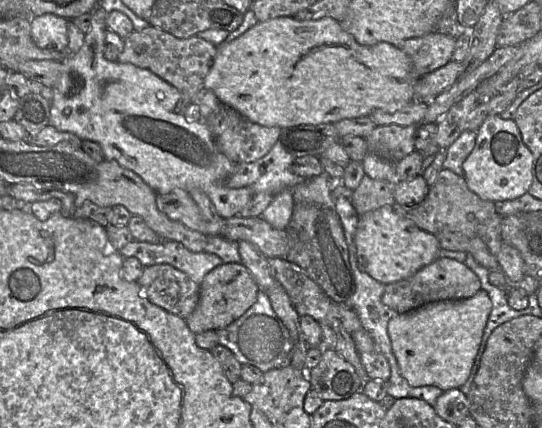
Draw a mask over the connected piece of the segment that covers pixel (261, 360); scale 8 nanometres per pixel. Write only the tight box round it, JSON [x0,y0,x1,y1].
[215,290,294,372]

